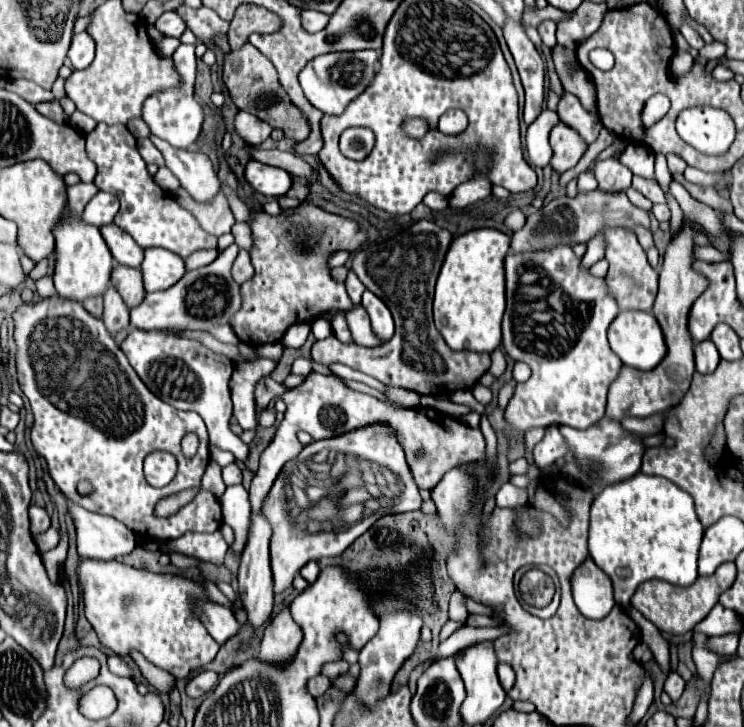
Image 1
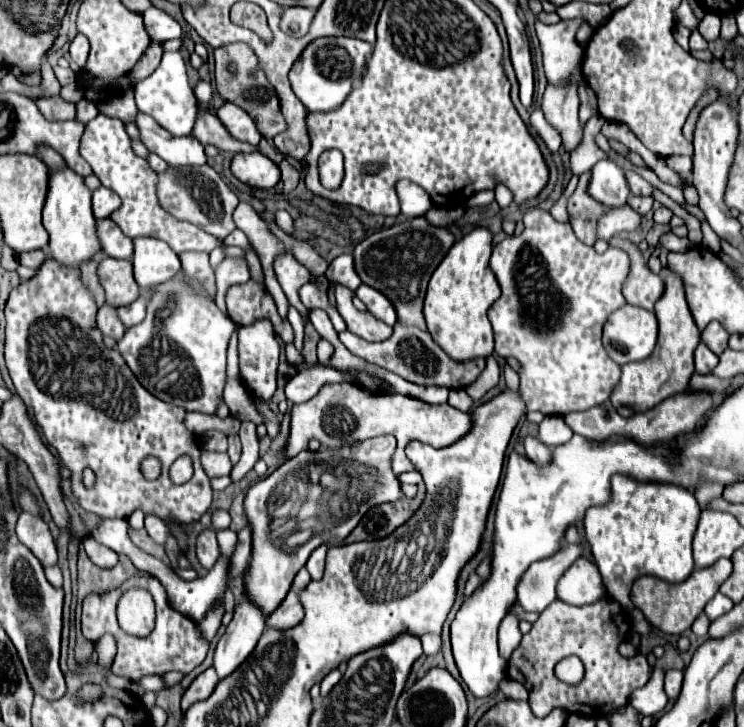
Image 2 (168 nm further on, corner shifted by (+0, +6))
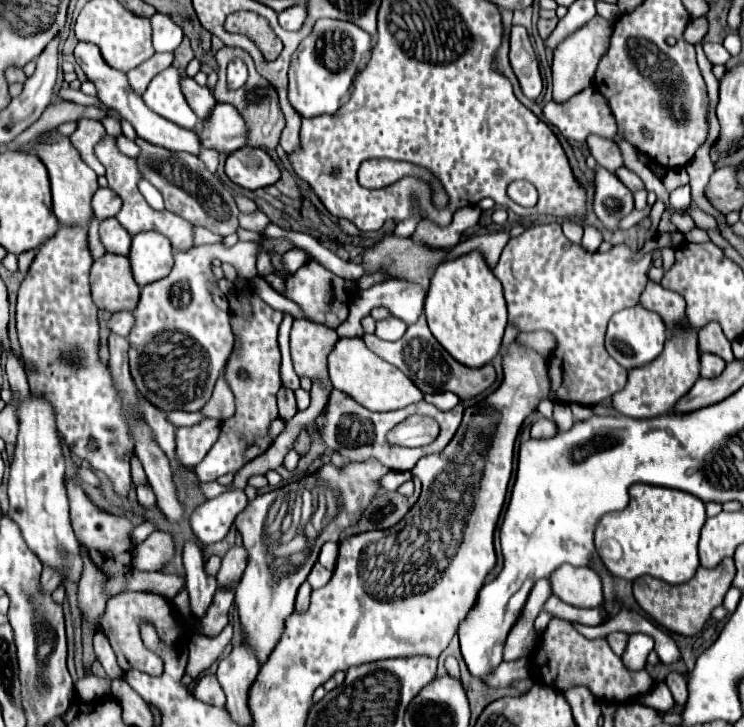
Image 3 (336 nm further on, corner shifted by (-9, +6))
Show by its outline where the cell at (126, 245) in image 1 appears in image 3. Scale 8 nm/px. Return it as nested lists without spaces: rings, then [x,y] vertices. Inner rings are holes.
[[[115,217],[101,221],[101,225],[99,225],[99,239],[101,239],[103,247],[109,253],[115,253],[115,255],[127,255],[129,253],[131,235],[119,225],[119,221]]]

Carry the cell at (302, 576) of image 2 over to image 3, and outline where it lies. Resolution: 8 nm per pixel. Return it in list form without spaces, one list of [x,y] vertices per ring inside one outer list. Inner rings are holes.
[[[319,562],[313,566],[307,581],[310,583],[313,590],[325,586],[333,575],[333,571],[324,568]]]

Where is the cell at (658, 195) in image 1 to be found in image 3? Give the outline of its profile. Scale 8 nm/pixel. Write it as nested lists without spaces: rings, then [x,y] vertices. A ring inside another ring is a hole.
[[[619,167],[619,169],[615,171],[615,175],[621,179],[621,183],[623,183],[629,191],[639,191],[639,189],[643,189],[643,181],[641,181],[633,171],[629,171],[627,167]]]

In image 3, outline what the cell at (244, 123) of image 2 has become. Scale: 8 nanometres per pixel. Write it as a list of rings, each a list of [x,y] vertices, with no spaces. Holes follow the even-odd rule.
[[[217,103],[211,111],[211,117],[195,127],[195,133],[199,133],[203,147],[215,149],[219,153],[233,153],[245,145],[247,127],[233,105]]]

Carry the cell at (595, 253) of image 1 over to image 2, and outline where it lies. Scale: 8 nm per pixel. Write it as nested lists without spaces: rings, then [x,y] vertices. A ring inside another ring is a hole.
[[[624,205],[624,207],[618,207],[618,209],[610,209],[598,221],[598,239],[608,241],[616,233],[634,231],[638,227],[638,223],[640,223],[640,215],[630,205]]]

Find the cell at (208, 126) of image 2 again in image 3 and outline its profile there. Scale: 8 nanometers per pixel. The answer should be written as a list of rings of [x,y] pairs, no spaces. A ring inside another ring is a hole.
[[[183,77],[181,89],[183,89],[183,95],[187,97],[187,103],[191,105],[191,109],[199,117],[199,121],[205,121],[209,117],[213,105],[215,105],[215,99],[213,99],[211,91],[207,87],[197,85],[191,77]]]

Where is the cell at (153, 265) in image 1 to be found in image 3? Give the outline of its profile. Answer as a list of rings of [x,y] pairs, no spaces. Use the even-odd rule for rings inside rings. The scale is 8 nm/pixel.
[[[143,231],[131,237],[129,263],[139,287],[163,279],[173,267],[173,247],[167,237],[155,231]]]

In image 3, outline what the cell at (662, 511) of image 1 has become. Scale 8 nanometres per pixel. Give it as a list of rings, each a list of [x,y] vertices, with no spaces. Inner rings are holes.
[[[635,483],[629,487],[631,501],[619,513],[607,513],[595,531],[595,547],[611,575],[637,579],[641,575],[657,577],[665,583],[687,583],[697,567],[697,543],[705,523],[705,503],[685,491]]]

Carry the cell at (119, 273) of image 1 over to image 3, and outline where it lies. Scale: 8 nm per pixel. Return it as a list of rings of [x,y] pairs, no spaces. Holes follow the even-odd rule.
[[[105,253],[91,267],[91,297],[97,309],[107,313],[133,311],[139,301],[139,285],[133,281],[129,259],[115,253]]]

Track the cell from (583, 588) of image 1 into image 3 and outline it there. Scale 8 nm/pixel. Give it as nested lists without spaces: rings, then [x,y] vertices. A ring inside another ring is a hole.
[[[561,565],[551,573],[551,591],[561,601],[573,607],[601,607],[603,605],[603,587],[599,575],[589,567]]]

